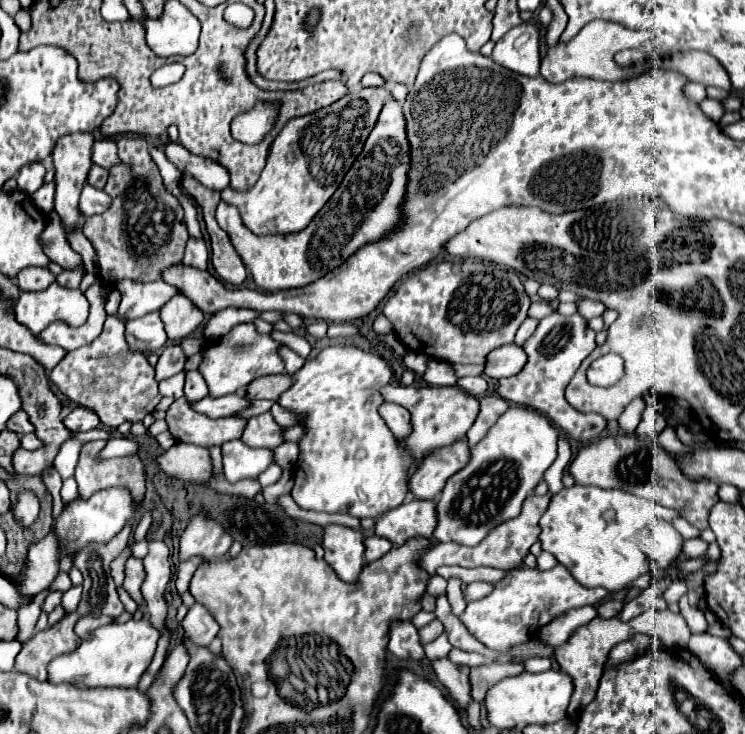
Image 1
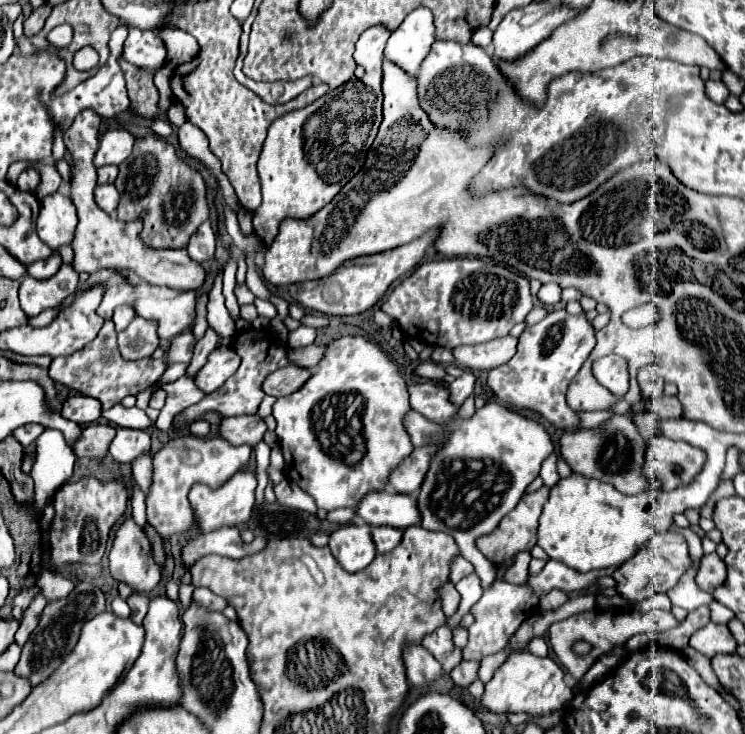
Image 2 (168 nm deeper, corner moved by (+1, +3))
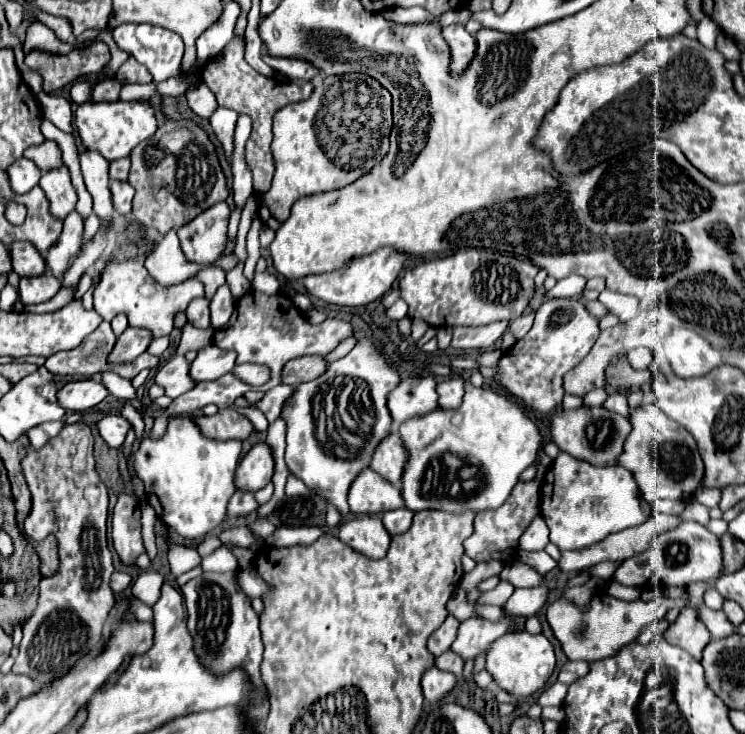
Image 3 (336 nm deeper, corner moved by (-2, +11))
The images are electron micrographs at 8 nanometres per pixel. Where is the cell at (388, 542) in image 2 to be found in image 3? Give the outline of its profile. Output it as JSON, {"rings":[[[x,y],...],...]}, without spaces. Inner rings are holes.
{"rings":[[[397,509],[397,511],[383,513],[383,525],[391,537],[405,533],[411,525],[411,519],[413,519],[413,513],[409,509]]]}

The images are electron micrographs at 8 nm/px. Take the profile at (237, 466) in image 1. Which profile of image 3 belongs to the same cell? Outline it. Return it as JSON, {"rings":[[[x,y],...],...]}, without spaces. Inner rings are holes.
{"rings":[[[173,417],[169,421],[167,433],[159,441],[143,439],[135,453],[135,473],[145,483],[145,495],[149,505],[155,509],[157,517],[171,529],[175,529],[185,539],[201,539],[215,527],[219,527],[225,519],[227,501],[235,493],[233,473],[241,455],[241,441],[215,441],[201,433],[199,425],[187,417]]]}

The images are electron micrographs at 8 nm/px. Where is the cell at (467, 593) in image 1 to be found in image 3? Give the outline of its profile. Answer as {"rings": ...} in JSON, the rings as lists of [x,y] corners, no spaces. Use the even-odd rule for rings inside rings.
{"rings":[[[517,561],[503,569],[503,577],[513,583],[513,587],[539,587],[543,583],[543,575],[539,575],[533,567]]]}

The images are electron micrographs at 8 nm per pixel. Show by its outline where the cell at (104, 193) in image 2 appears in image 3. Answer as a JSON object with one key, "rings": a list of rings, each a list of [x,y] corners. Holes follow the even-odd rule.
{"rings":[[[113,181],[111,183],[111,195],[113,195],[113,207],[119,215],[131,213],[131,199],[135,195],[133,187],[127,181]]]}

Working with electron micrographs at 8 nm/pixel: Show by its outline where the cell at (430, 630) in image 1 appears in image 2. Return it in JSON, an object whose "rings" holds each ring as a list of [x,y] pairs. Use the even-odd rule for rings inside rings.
{"rings":[[[442,625],[436,631],[432,631],[430,635],[426,635],[422,645],[442,663],[446,673],[450,673],[452,667],[462,661],[462,651],[454,645],[452,629],[448,625]]]}

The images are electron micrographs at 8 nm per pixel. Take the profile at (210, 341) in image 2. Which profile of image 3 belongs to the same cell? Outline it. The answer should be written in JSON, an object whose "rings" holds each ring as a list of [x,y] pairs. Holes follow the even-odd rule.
{"rings":[[[223,285],[211,301],[211,329],[223,329],[235,309],[235,301],[227,285]]]}

